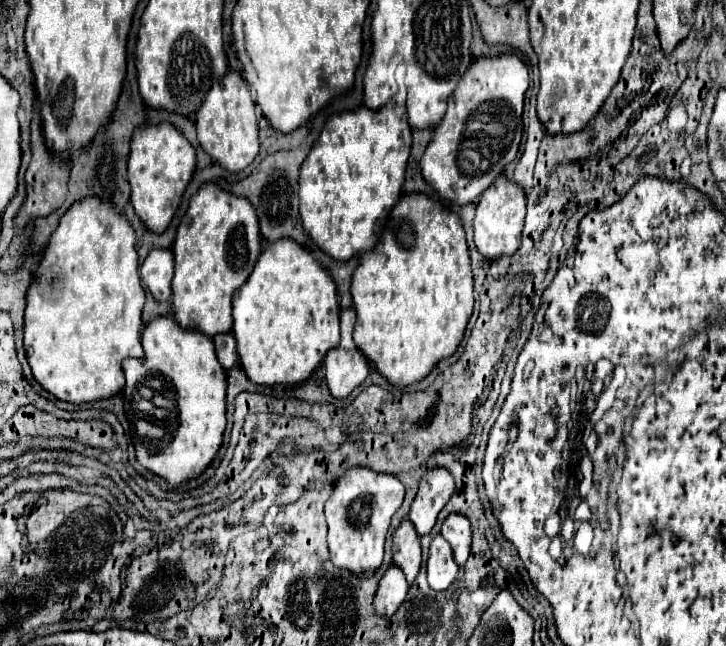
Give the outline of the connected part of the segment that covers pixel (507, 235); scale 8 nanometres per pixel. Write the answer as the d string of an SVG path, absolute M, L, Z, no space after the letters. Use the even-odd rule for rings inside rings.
M504 175L496 177L496 181L482 193L482 197L476 205L474 245L488 259L496 259L502 255L514 255L516 249L520 247L524 217L526 217L524 189L520 189L520 185L516 185L514 181L510 181Z

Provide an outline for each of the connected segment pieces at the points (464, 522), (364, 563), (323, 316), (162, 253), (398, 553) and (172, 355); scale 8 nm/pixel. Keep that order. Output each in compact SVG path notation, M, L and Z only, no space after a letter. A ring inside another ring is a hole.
M450 513L444 523L442 523L442 531L440 535L450 543L452 553L456 563L462 567L470 555L470 523L464 515L460 513Z
M368 467L348 469L326 503L328 521L328 549L334 567L348 569L356 575L370 577L382 563L384 539L392 515L400 509L404 499L404 485L392 473L376 473Z
M282 237L270 243L266 249L262 249L246 283L232 297L232 333L238 343L242 369L252 383L260 385L298 385L306 381L310 373L322 363L326 351L332 349L332 345L336 345L340 339L338 315L340 305L336 285L330 273L314 261L312 253L290 237Z
M152 249L140 267L140 277L156 301L168 301L172 295L170 281L174 277L172 251L170 249Z
M404 519L392 537L392 561L404 571L408 585L412 585L420 569L420 555L422 551L420 551L418 533L414 525L408 519Z
M160 315L144 327L142 347L144 359L124 361L126 385L122 399L130 423L130 439L140 465L176 487L202 473L212 463L222 443L222 433L226 429L226 369L216 361L212 339L196 329L180 327L172 315ZM142 401L150 401L156 407L156 413L142 409Z

